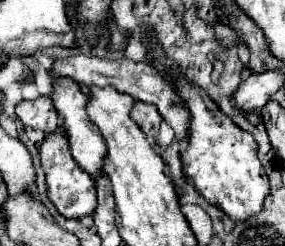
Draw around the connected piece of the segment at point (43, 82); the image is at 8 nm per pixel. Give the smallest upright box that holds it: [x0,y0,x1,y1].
[28,56,52,94]

